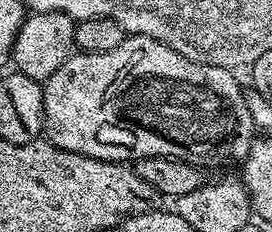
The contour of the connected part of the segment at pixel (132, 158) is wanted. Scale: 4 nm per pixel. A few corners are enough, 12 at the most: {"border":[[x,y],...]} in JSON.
{"border":[[160,40],[75,52],[45,141],[105,162],[241,163],[243,84]]}

